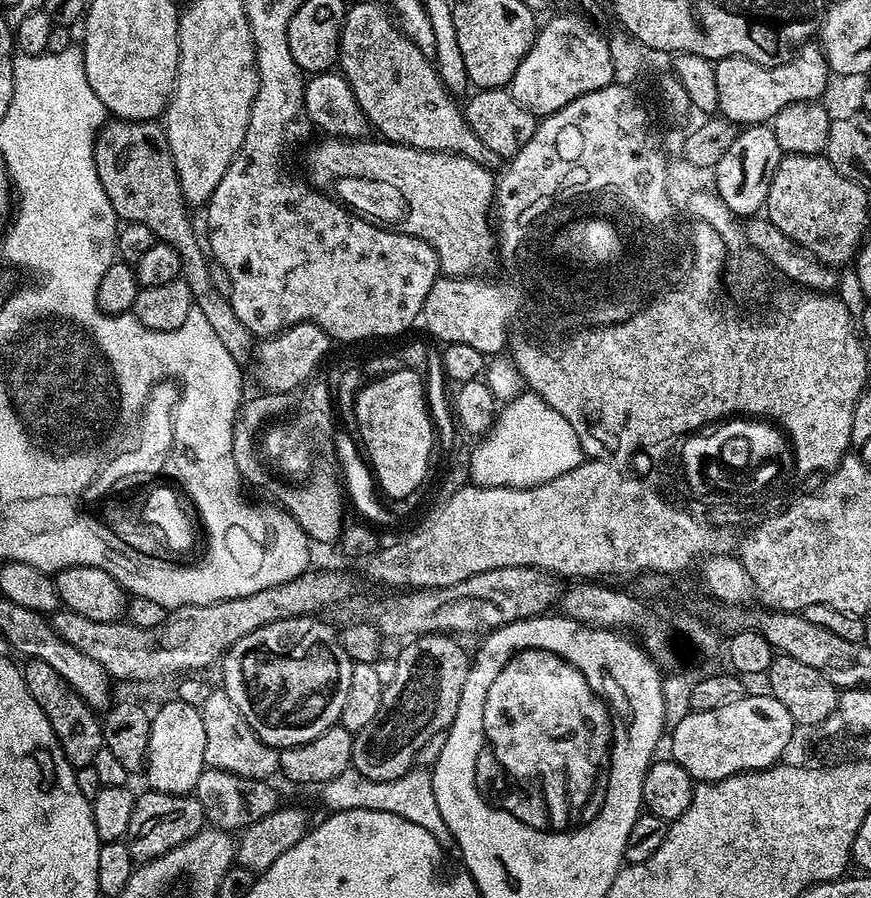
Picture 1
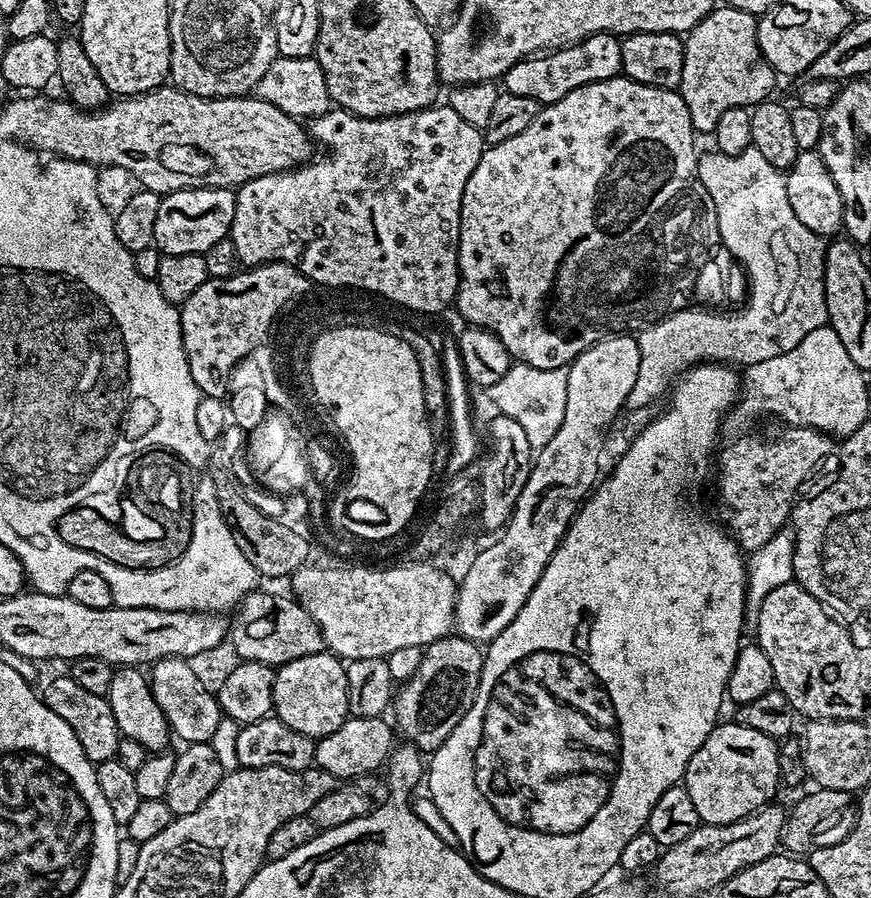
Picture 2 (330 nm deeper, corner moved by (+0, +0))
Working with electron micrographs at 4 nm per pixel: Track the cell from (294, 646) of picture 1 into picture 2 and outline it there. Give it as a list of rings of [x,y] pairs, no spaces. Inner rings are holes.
[[[327,650],[310,654],[310,658],[294,658],[294,662],[279,665],[273,678],[271,711],[282,722],[286,722],[290,730],[298,730],[298,734],[313,738],[334,734],[334,730],[338,730],[338,726],[342,726],[342,722],[350,715],[345,667],[345,661]]]

